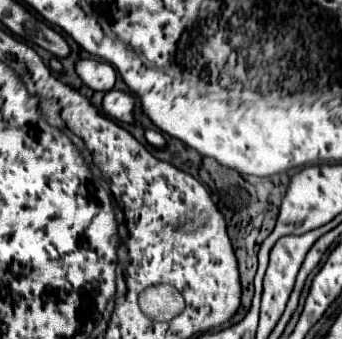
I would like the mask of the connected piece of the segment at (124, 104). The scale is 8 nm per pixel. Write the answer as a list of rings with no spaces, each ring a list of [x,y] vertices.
[[[112,89],[104,95],[102,103],[103,113],[110,118],[118,119],[125,123],[132,123],[132,109],[134,97],[129,92]]]

